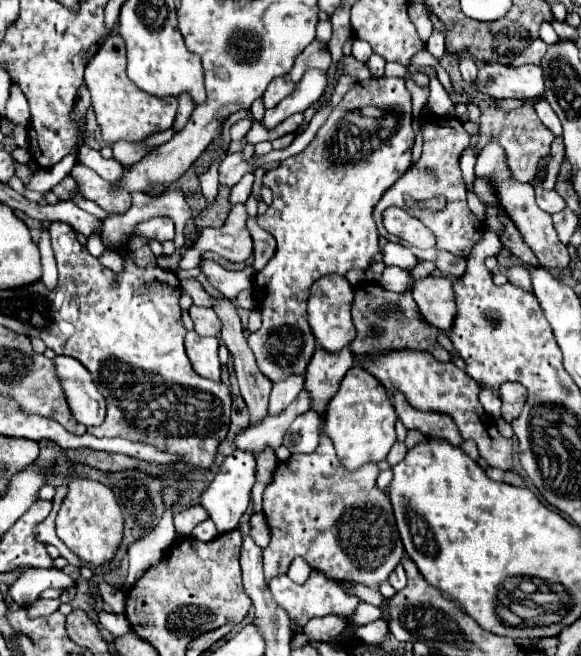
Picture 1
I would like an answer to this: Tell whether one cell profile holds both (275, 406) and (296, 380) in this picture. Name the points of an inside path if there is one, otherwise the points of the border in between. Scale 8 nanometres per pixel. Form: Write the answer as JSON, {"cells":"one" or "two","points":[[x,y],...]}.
{"cells":"one","points":[[280,390]]}

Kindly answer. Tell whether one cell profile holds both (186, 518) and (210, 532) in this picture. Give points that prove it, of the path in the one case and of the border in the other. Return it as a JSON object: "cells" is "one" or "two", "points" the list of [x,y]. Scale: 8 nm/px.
{"cells":"two","points":[[192,536],[193,529],[199,523],[201,523],[201,521],[208,519],[208,517]]}

